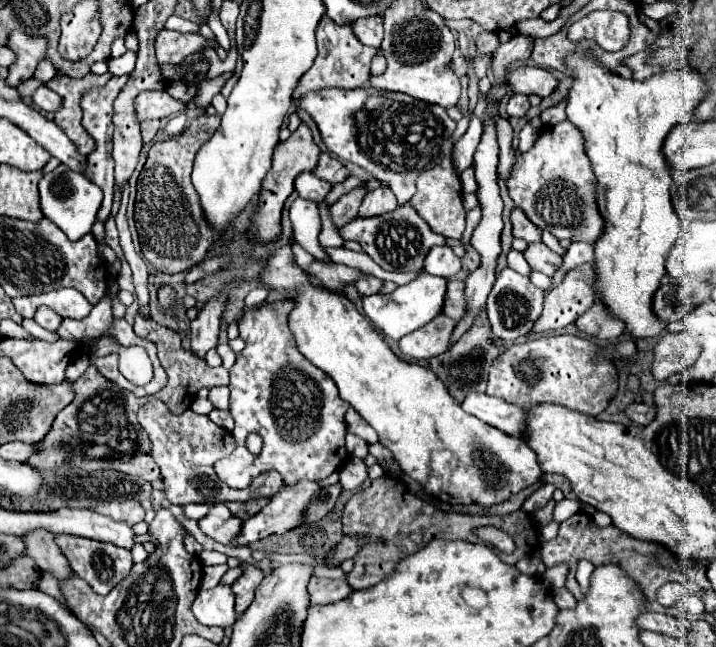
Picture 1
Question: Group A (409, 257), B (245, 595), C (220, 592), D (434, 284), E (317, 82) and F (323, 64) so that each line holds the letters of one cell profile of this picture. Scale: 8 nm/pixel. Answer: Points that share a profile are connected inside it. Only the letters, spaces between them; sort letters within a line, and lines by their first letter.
A
B
C
D
E F

